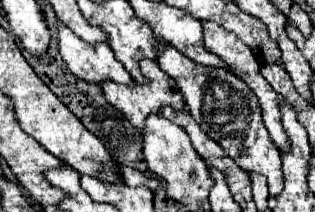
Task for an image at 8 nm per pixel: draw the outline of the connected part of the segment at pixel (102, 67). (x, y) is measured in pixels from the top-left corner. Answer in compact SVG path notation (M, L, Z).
M59 23L59 53L69 71L87 83L101 85L105 81L115 81L121 85L135 85L107 43L89 45L63 23Z

